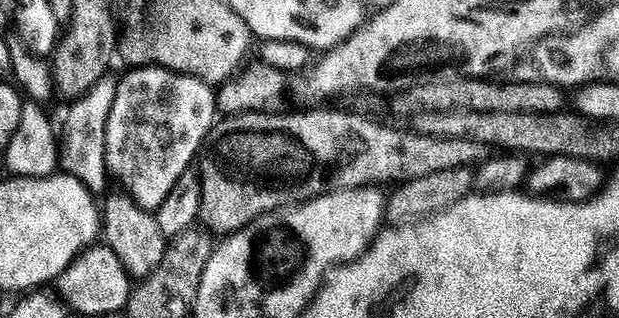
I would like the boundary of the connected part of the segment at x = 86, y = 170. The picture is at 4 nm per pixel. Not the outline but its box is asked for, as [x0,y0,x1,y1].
[60,75,117,196]

